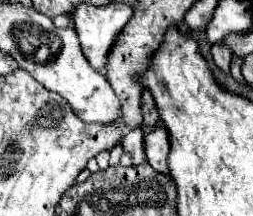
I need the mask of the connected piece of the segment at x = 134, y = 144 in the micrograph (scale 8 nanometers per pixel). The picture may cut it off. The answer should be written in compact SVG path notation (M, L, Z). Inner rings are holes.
M134 129L134 131L130 131L130 133L122 139L124 151L130 151L130 153L132 153L134 165L138 165L138 163L142 163L142 161L146 159L146 155L144 155L144 151L142 151L142 139L144 139L142 129Z

